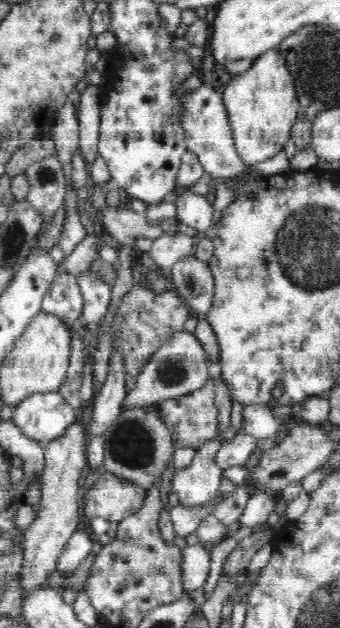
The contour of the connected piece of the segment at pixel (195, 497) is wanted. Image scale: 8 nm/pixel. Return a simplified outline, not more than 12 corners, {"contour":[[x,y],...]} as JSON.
{"contour":[[230,424],[175,471],[171,491],[182,506],[204,506],[217,497],[223,470],[221,444],[236,433]]}

